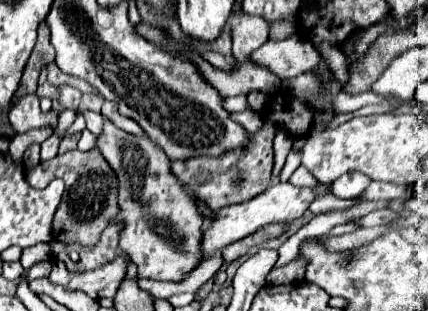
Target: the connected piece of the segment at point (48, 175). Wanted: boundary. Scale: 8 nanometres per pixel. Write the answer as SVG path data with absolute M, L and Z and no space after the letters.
M96 147L88 153L74 149L64 153L64 157L54 157L50 161L38 163L38 167L24 170L28 184L38 190L44 189L56 178L64 179L66 183L62 205L54 215L54 239L84 247L94 245L104 227L108 227L108 219L116 215L116 177L112 177L102 153Z

